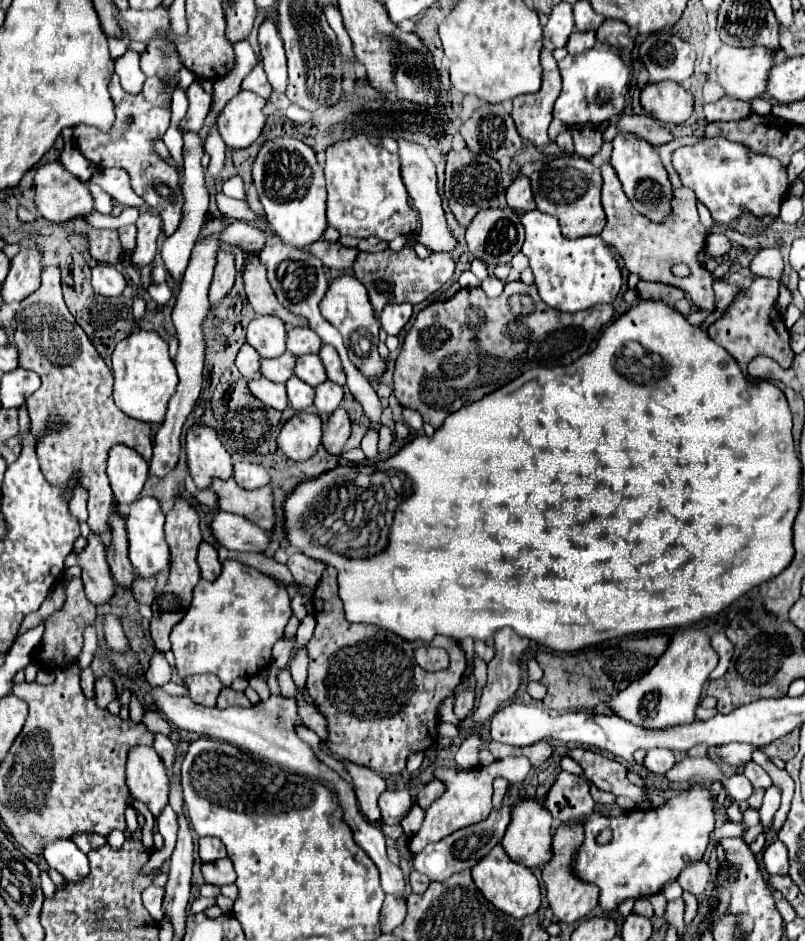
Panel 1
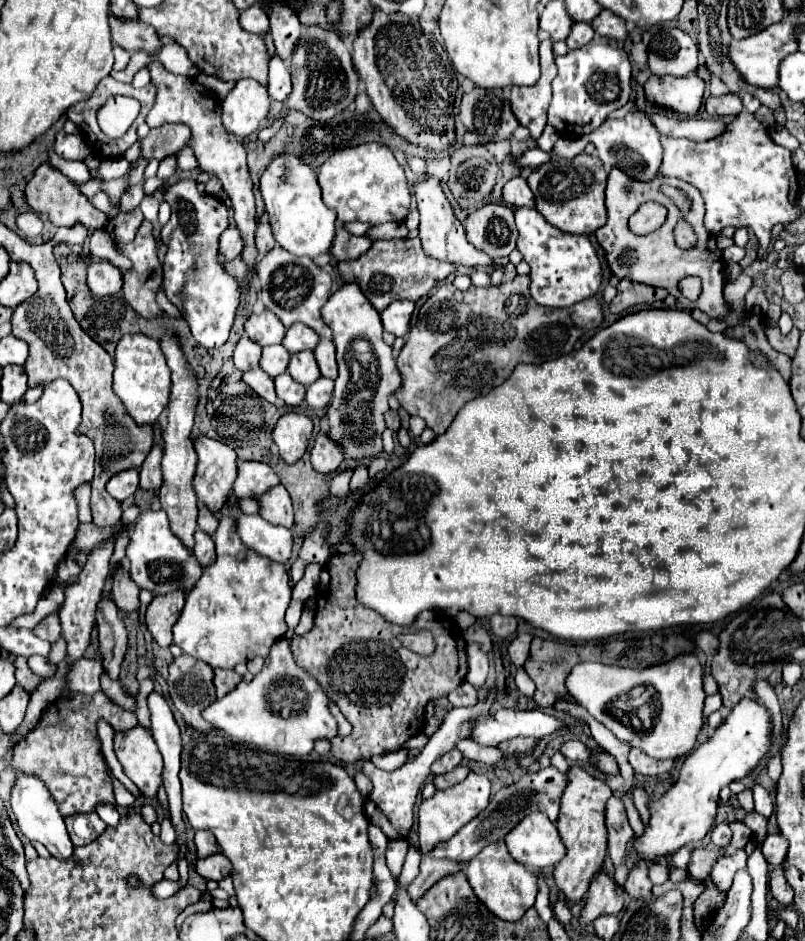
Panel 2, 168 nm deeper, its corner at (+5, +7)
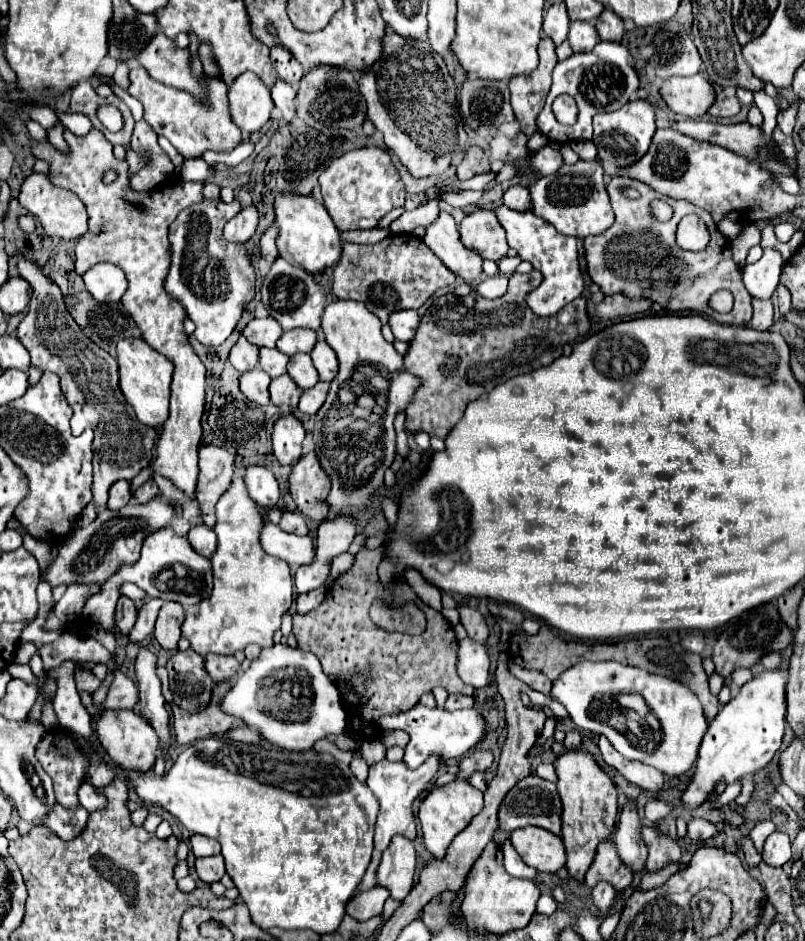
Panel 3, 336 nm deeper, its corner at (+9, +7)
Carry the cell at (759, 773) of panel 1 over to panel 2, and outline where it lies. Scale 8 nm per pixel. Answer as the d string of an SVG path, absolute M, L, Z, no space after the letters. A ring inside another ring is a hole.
M755 784L753 796L755 796L755 812L759 812L761 816L769 818L773 814L773 810L775 810L775 804L773 804L771 794L761 784Z

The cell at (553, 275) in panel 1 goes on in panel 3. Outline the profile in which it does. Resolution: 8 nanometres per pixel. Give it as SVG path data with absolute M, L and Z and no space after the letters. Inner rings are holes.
M499 206L495 210L501 226L507 230L507 242L523 260L529 260L535 270L543 274L539 288L527 294L527 304L537 316L553 316L565 304L579 298L585 290L585 278L579 266L579 250L577 238L559 234L549 222L537 218L533 212L517 212L507 206Z

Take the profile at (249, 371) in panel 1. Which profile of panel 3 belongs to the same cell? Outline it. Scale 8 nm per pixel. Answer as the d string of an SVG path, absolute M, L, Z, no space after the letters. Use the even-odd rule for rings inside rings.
M239 336L237 344L231 348L229 362L239 370L239 372L249 372L259 366L259 348L247 342L243 336Z

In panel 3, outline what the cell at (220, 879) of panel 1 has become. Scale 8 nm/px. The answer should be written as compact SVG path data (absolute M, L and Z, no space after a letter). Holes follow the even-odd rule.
M217 854L217 856L207 856L207 858L197 858L197 860L195 860L195 870L197 870L199 880L203 880L205 884L217 882L217 880L221 880L223 874L225 874L223 856Z

